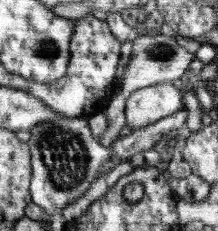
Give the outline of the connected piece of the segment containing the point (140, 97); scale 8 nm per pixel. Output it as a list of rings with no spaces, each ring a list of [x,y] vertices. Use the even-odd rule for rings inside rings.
[[[164,82],[138,89],[125,105],[125,125],[136,130],[156,123],[184,108],[184,95],[172,82]]]

